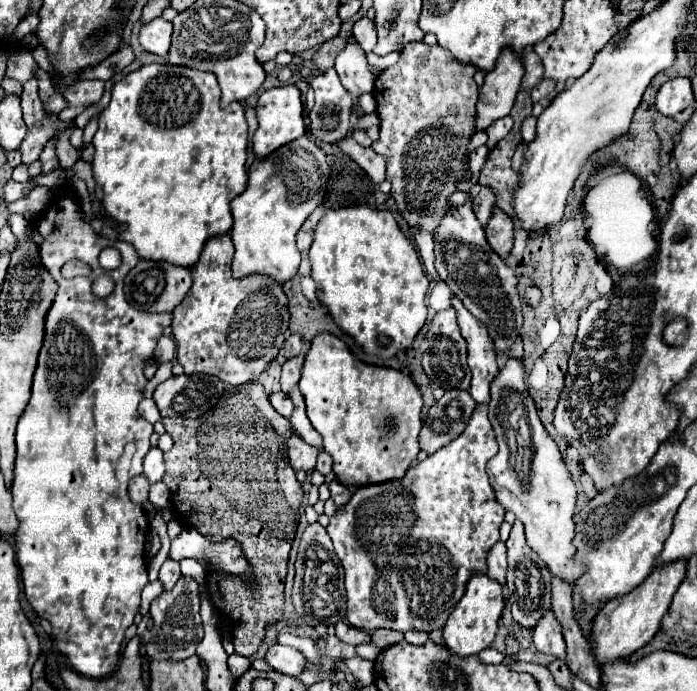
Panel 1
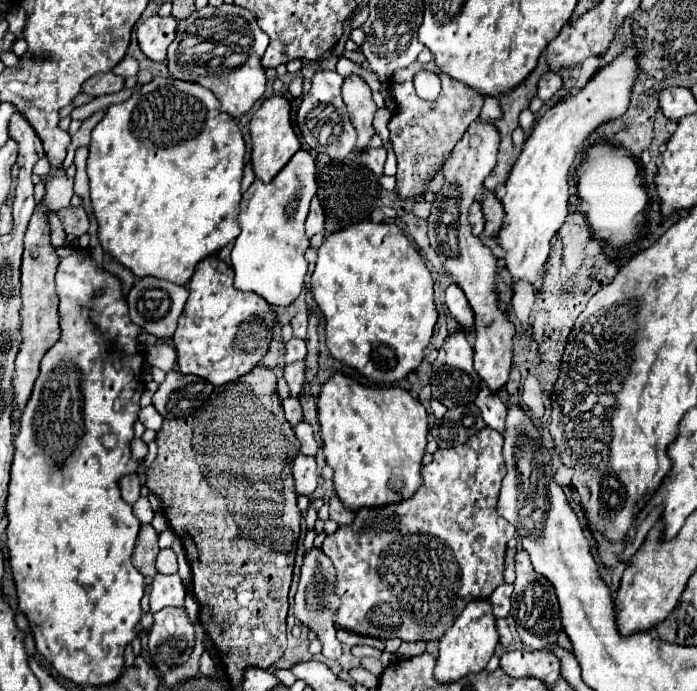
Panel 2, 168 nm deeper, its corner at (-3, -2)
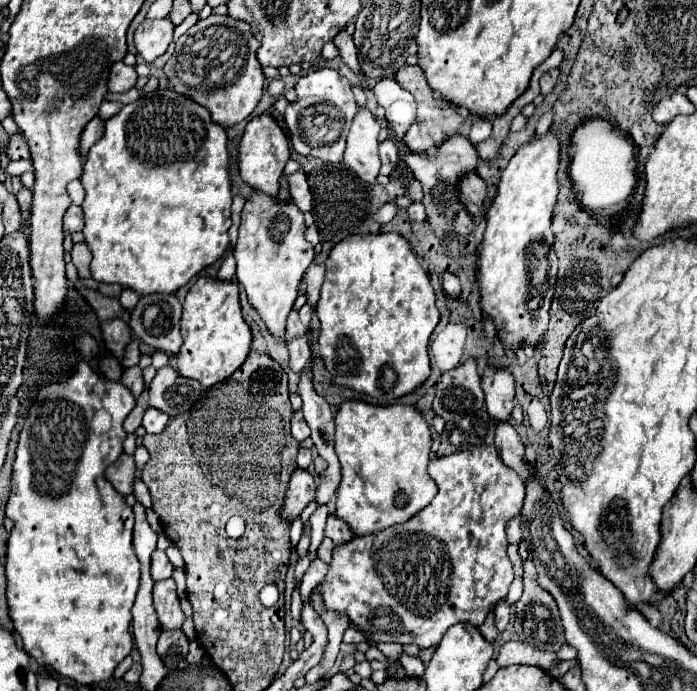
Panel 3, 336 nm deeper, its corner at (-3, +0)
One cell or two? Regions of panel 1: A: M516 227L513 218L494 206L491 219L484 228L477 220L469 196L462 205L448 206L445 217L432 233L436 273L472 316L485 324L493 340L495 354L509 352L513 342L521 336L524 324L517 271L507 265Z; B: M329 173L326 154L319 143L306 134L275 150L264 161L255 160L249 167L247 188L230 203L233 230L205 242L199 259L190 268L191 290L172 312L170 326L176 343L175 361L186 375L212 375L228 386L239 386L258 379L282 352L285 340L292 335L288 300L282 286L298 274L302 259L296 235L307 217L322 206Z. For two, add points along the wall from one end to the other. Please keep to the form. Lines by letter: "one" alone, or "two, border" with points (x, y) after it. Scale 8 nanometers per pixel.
A: two, border (484, 228), (486, 242), (506, 260)
B: two, border (230, 234), (233, 245), (231, 273), (236, 278), (262, 273), (282, 285)

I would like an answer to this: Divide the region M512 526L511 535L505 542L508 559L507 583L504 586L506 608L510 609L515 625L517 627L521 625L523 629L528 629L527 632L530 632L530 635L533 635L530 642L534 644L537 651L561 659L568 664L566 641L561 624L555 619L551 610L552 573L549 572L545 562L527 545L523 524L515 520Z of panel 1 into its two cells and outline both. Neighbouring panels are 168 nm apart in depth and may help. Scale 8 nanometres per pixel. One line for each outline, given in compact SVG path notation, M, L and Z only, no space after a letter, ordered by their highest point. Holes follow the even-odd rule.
M515 520L512 526L511 535L509 535L509 539L505 542L507 547L508 570L507 583L504 586L504 597L506 608L510 609L515 625L517 627L521 625L523 629L528 629L527 632L531 632L535 630L544 612L551 610L552 573L549 572L549 568L545 562L527 545L523 524Z
M552 610L544 612L530 635L533 635L530 642L534 644L537 651L561 659L565 664L569 663L561 624L555 619Z

